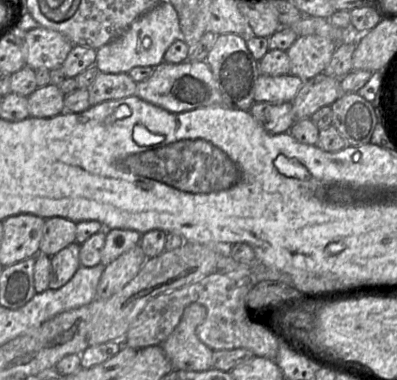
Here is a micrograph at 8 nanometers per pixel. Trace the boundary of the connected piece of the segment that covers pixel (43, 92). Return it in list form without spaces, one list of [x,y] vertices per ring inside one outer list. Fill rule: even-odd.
[[[56,85],[38,87],[27,99],[30,117],[52,118],[63,112],[65,95]]]

